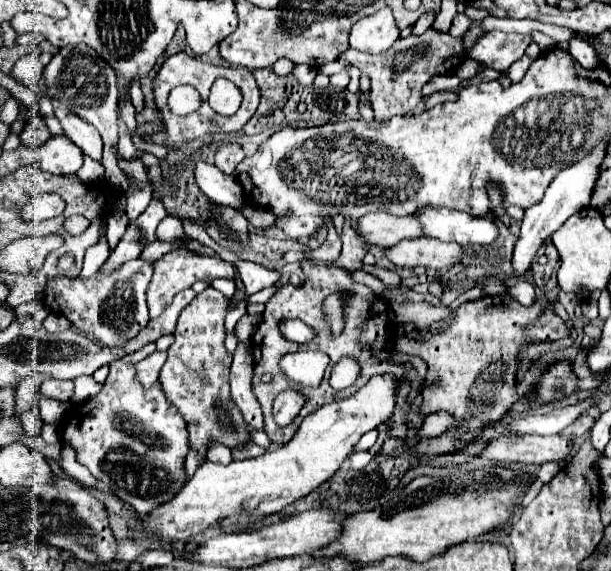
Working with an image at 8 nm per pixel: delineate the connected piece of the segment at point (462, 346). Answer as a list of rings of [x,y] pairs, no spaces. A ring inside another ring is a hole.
[[[506,293],[504,295],[490,295],[490,297],[484,297],[482,301],[466,301],[456,311],[450,311],[450,307],[436,307],[432,303],[426,303],[426,301],[422,301],[422,303],[392,303],[390,305],[390,315],[396,321],[418,325],[418,333],[424,335],[422,343],[408,336],[397,338],[395,349],[408,353],[408,355],[422,357],[428,363],[428,377],[430,379],[426,379],[426,381],[432,381],[432,377],[434,377],[434,381],[440,381],[440,385],[426,385],[422,389],[422,413],[428,415],[428,413],[434,413],[434,411],[442,409],[442,411],[454,413],[456,419],[466,421],[462,425],[462,429],[450,429],[442,437],[420,441],[414,447],[414,455],[416,453],[436,455],[436,453],[446,453],[446,451],[460,449],[460,445],[464,441],[472,439],[474,435],[478,435],[482,431],[480,429],[482,423],[502,419],[506,409],[512,403],[516,403],[516,397],[518,397],[514,385],[516,385],[516,355],[518,355],[520,345],[528,343],[528,341],[556,341],[556,339],[564,339],[564,337],[570,335],[570,329],[566,327],[566,323],[552,313],[552,307],[548,303],[544,303],[544,305],[534,303],[530,307],[524,307],[524,305],[516,303]],[[430,323],[444,323],[446,327],[444,327],[442,333],[430,333],[428,331]]]

